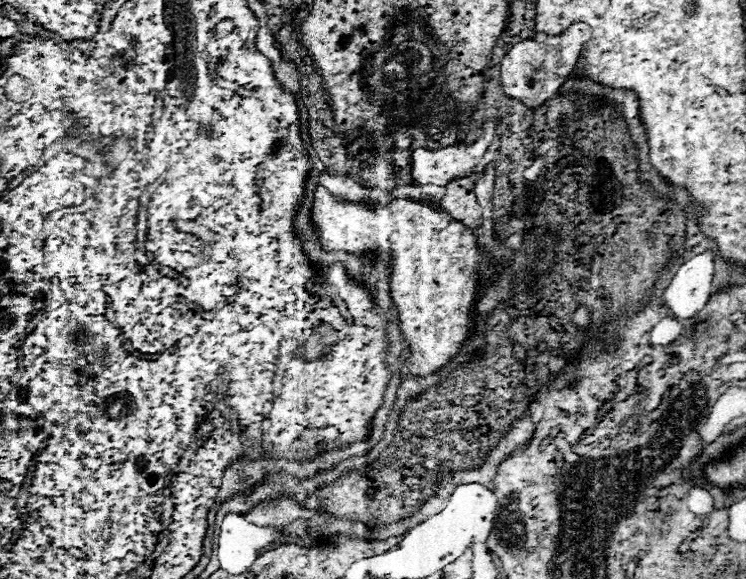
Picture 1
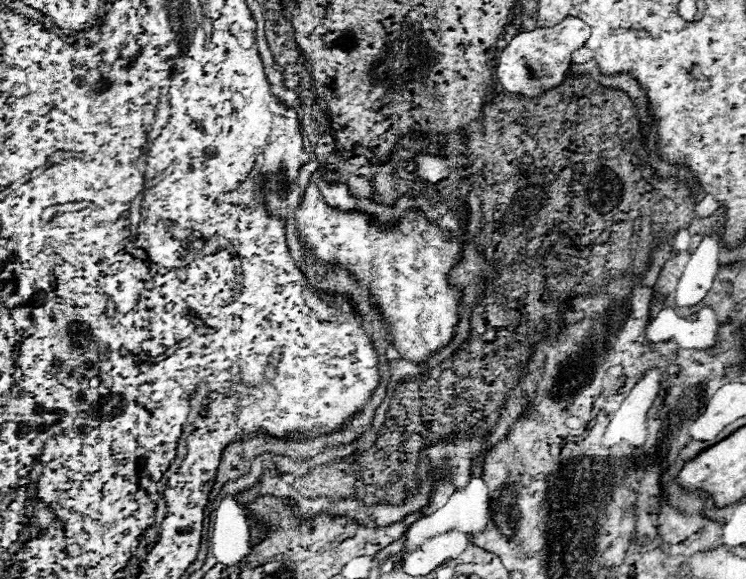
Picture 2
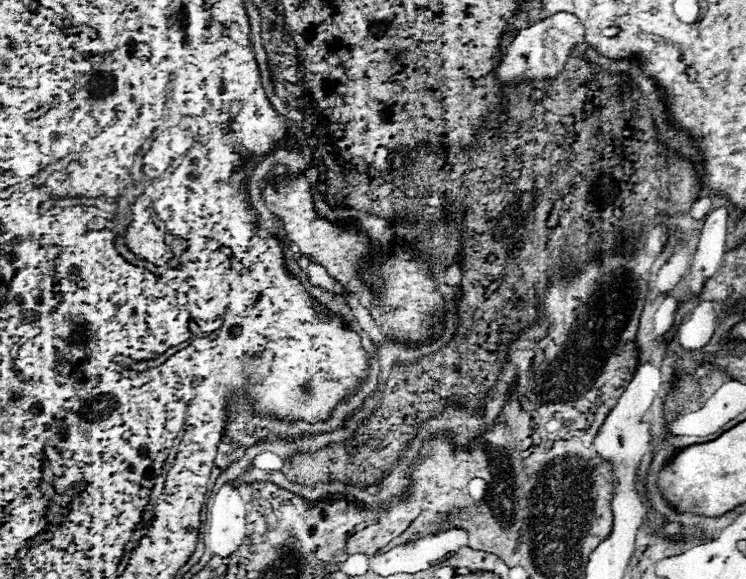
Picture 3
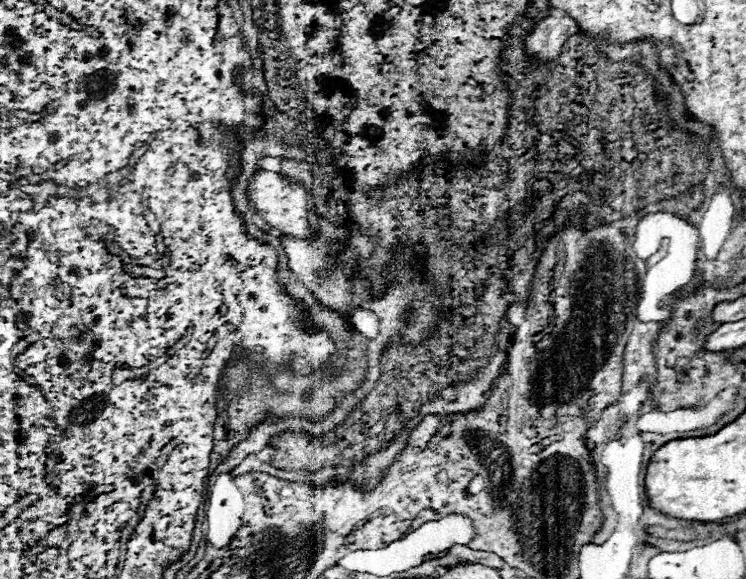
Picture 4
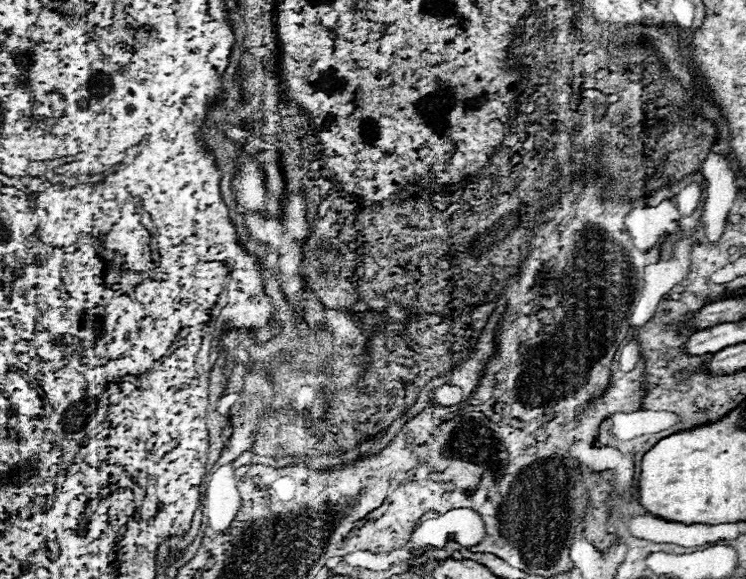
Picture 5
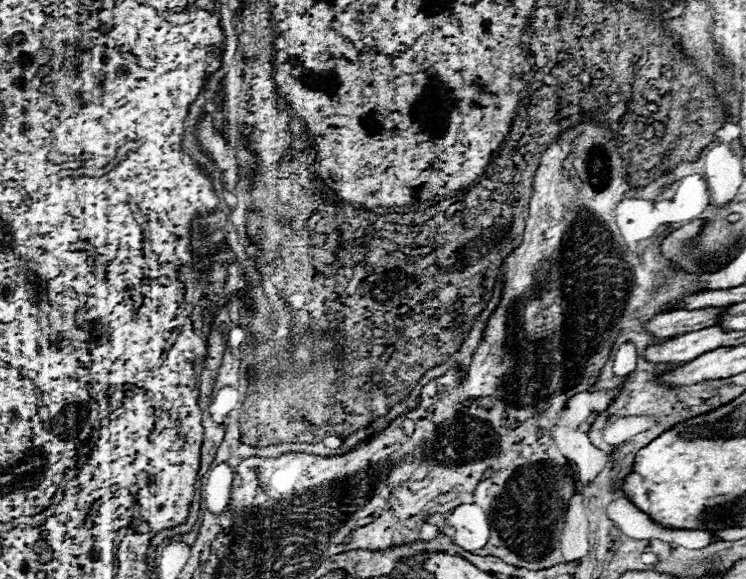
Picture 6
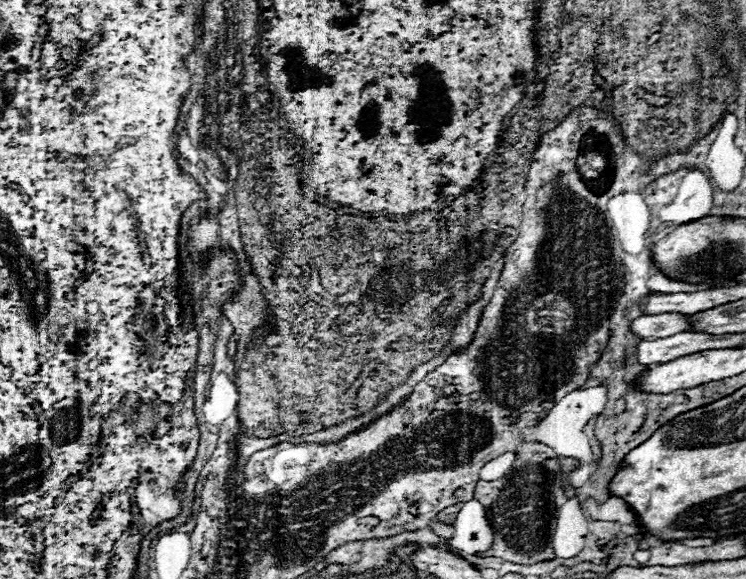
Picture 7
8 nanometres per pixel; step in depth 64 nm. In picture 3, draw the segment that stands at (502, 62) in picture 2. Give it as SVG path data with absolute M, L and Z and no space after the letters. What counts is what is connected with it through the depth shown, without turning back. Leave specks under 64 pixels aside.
M560 12L550 18L544 18L536 24L532 24L530 28L524 28L518 32L518 36L508 46L504 60L500 62L500 66L496 70L498 80L504 84L510 84L510 82L522 80L524 76L538 78L538 80L544 80L548 76L556 78L556 74L562 70L562 66L570 54L570 48L580 42L584 42L584 26L576 16Z

